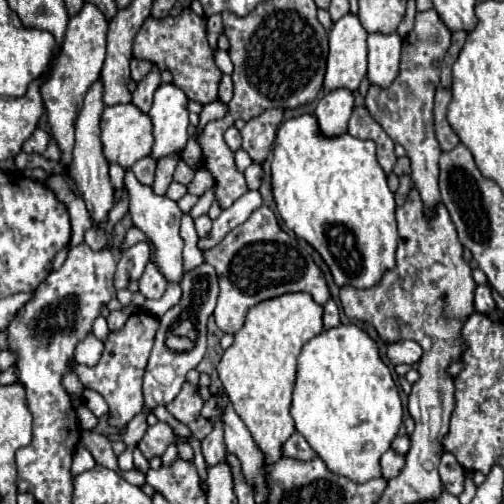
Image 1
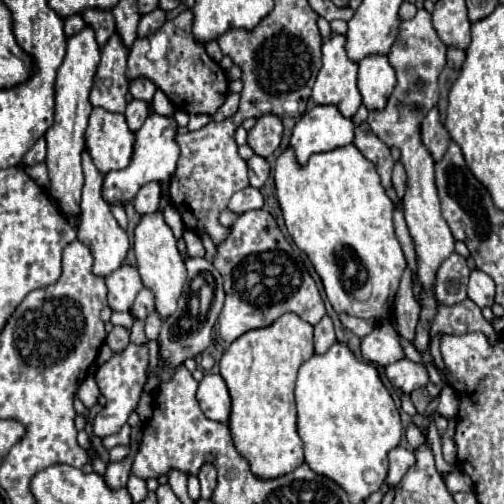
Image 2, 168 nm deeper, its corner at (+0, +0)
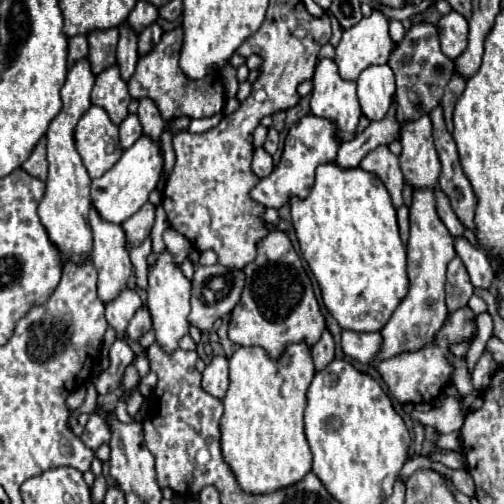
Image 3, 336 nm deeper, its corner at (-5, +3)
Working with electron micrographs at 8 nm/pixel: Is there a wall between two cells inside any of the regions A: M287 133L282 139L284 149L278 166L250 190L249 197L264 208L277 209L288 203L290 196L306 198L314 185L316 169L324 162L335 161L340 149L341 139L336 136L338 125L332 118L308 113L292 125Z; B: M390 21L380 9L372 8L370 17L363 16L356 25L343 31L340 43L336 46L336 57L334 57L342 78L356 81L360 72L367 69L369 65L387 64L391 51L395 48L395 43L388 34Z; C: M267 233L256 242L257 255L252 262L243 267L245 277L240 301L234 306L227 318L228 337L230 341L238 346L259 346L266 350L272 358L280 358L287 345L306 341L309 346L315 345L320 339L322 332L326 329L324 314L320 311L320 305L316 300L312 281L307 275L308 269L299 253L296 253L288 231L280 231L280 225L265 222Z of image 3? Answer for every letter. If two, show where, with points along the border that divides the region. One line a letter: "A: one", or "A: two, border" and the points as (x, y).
A: one
B: one
C: one

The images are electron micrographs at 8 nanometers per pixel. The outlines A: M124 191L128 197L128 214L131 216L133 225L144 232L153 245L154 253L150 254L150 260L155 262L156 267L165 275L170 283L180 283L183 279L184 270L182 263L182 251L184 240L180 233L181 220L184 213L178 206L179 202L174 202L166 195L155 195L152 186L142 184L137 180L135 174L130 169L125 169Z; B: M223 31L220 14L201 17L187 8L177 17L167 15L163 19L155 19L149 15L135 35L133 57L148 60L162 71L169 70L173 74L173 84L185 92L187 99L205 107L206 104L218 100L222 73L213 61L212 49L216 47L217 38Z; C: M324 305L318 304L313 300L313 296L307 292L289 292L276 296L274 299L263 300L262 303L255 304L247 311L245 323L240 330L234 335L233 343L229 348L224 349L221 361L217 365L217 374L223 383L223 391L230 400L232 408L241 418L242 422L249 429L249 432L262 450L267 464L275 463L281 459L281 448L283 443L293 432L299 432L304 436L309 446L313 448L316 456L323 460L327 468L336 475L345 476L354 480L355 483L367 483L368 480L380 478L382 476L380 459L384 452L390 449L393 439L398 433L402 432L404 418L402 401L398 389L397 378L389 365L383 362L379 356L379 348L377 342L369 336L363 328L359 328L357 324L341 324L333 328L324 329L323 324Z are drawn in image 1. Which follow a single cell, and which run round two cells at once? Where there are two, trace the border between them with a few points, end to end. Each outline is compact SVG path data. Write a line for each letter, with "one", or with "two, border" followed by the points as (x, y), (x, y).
A: one
B: two, border (206, 17), (205, 33), (207, 41), (213, 47)
C: two, border (323, 328), (300, 348), (296, 357), (295, 380), (289, 409), (296, 430)

